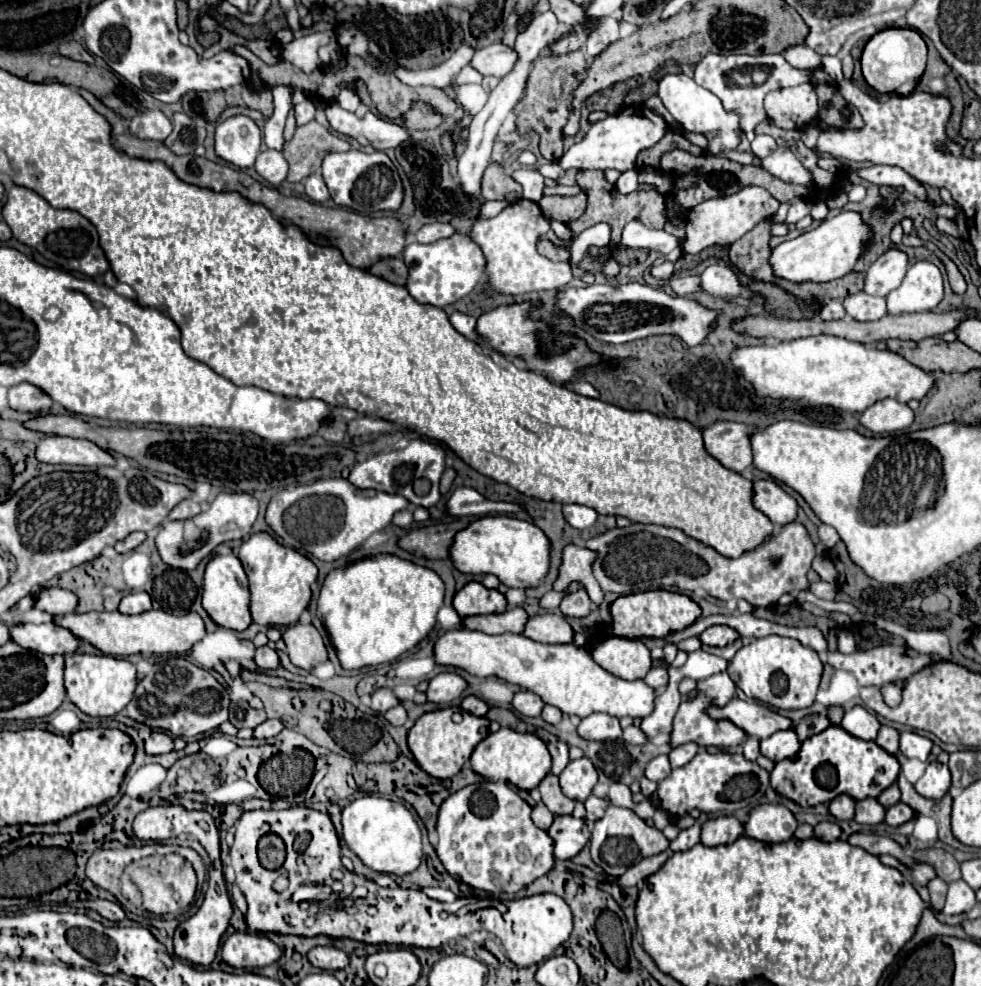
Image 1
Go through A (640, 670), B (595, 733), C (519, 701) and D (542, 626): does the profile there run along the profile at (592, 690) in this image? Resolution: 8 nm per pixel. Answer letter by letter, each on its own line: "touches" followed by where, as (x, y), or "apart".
A: touches (608, 670)
B: touches (601, 712)
C: touches (535, 694)
D: touches (544, 642)

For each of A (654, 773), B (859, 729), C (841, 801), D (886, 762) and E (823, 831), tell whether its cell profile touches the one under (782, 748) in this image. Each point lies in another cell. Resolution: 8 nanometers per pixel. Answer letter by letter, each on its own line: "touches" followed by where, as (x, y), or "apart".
A: apart
B: apart
C: apart
D: touches (791, 756)
E: apart

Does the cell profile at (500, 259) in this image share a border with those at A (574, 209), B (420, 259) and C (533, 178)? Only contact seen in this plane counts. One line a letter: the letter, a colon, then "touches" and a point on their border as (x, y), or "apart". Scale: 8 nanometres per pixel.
A: touches (541, 211)
B: touches (481, 251)
C: touches (529, 200)

